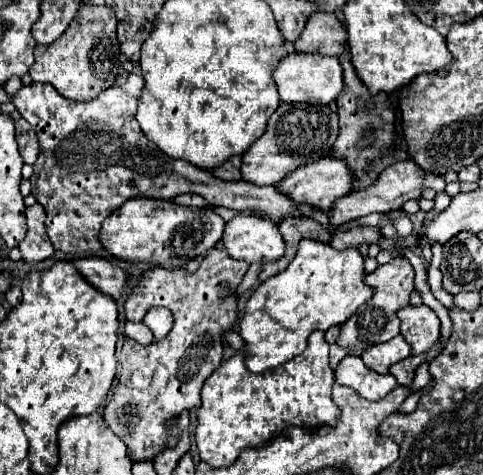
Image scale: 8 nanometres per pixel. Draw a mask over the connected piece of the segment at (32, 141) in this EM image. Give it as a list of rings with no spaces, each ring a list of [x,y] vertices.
[[[16,120],[16,142],[18,142],[18,150],[24,158],[26,164],[34,164],[36,156],[38,156],[38,138],[34,128],[24,120]]]

